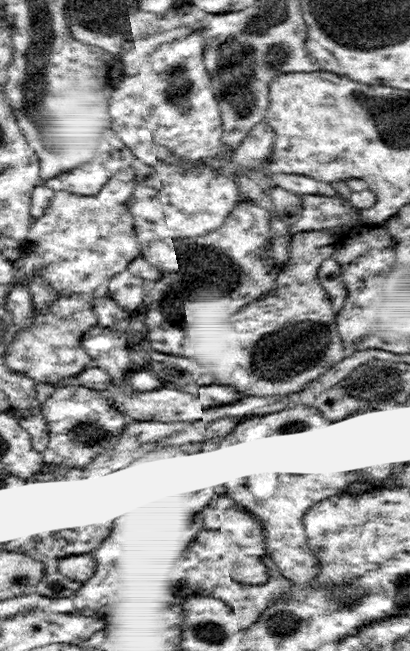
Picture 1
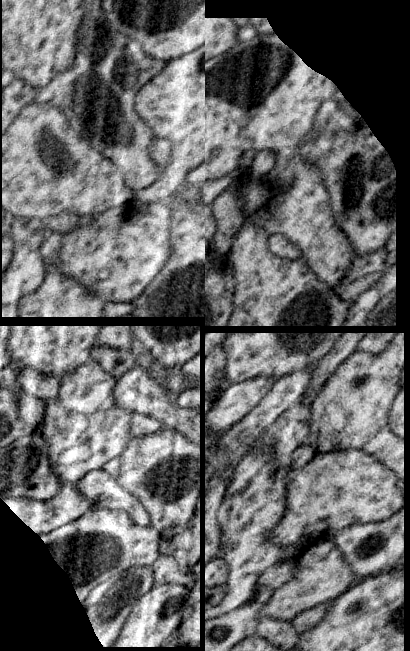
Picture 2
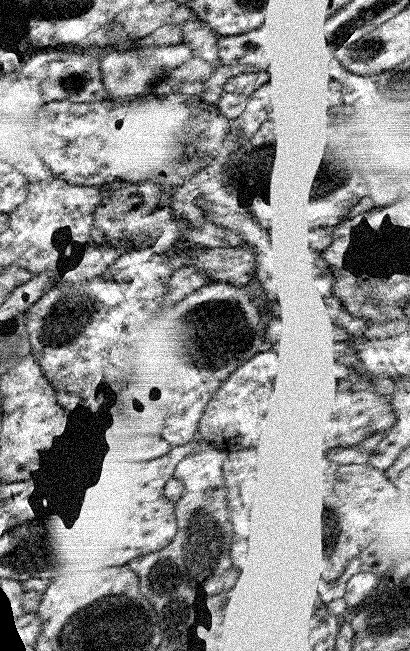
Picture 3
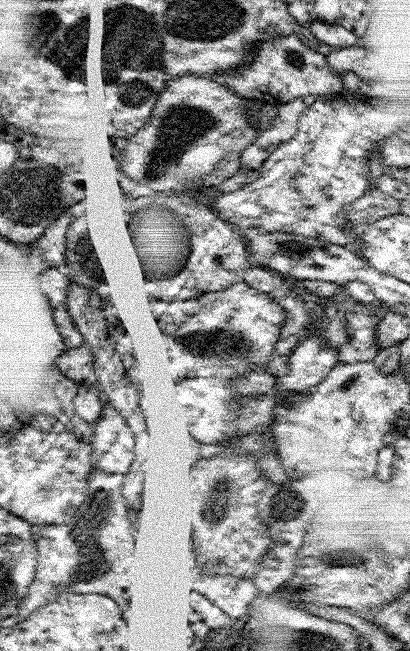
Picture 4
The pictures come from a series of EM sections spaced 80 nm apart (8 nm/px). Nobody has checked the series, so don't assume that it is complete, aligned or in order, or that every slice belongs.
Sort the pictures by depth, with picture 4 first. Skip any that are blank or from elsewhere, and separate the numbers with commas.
4, 1, 2, 3

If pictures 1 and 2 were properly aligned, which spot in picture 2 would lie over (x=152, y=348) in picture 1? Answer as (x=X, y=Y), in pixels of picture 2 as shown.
(x=170, y=369)

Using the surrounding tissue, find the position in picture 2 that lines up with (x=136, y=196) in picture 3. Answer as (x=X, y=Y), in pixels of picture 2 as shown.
(x=274, y=456)

